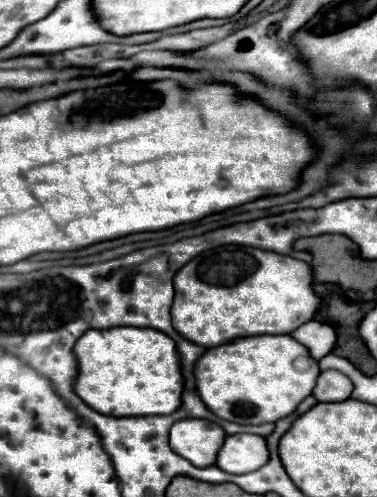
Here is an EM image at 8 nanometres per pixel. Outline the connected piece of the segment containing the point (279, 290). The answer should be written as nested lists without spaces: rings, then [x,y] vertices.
[[[240,247],[226,251],[228,255],[220,257],[218,253],[206,253],[190,263],[186,263],[174,277],[174,307],[172,307],[172,325],[188,341],[212,349],[224,343],[230,343],[240,337],[250,335],[288,335],[300,325],[312,321],[318,311],[320,299],[312,289],[312,267],[300,259],[278,255],[274,251],[262,251],[252,247]]]

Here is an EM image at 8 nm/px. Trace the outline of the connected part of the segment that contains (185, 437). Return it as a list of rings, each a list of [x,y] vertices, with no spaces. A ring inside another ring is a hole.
[[[184,419],[170,429],[172,449],[196,467],[214,465],[224,439],[224,429],[208,419]]]

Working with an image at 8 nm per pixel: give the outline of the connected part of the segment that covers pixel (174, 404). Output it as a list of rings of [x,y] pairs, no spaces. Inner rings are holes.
[[[112,327],[104,331],[86,331],[74,345],[78,359],[78,377],[74,383],[76,393],[88,407],[102,415],[128,417],[128,415],[170,415],[182,405],[184,377],[180,355],[174,341],[162,331],[140,327]]]

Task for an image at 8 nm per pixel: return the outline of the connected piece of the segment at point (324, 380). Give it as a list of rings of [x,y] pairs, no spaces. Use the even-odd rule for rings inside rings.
[[[330,369],[320,373],[314,389],[314,397],[318,401],[344,401],[350,399],[352,391],[354,391],[352,381],[344,373]]]

